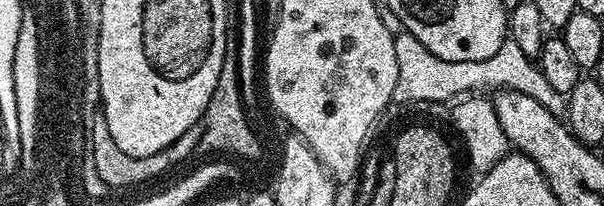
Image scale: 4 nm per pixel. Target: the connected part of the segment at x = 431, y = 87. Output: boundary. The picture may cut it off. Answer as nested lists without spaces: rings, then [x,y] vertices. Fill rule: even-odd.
[[[510,39],[503,42],[499,53],[484,61],[442,61],[437,55],[426,51],[419,51],[419,54],[407,62],[407,59],[399,62],[399,82],[395,88],[394,100],[399,101],[443,101],[447,97],[446,89],[455,93],[459,89],[459,73],[467,69],[467,81],[472,85],[472,90],[479,91],[484,85],[485,88],[494,90],[496,86],[502,89],[521,91],[522,94],[530,95],[542,106],[547,107],[554,115],[561,117],[566,114],[566,96],[559,93],[550,86],[538,68],[538,64],[525,55],[517,43]]]

